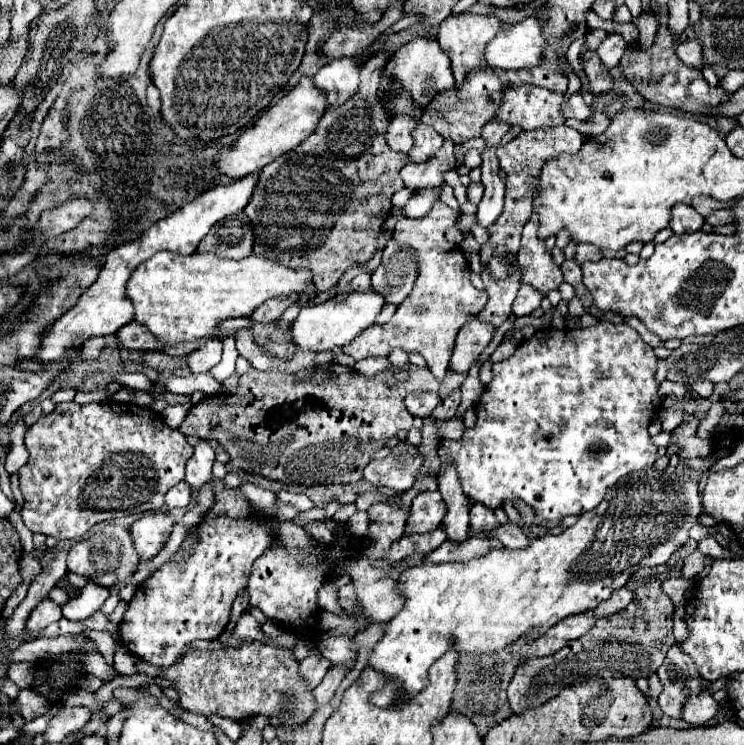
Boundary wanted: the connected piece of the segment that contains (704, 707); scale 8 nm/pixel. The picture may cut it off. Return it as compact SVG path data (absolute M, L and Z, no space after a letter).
M702 693L702 695L690 697L686 701L684 711L682 711L682 719L688 721L690 725L706 725L716 719L718 711L720 711L718 701L712 695Z

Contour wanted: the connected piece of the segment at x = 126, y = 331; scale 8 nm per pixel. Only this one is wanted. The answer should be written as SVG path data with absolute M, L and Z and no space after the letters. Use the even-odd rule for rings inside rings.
M130 321L116 335L118 335L120 347L126 347L126 349L142 349L142 351L158 351L158 349L162 349L160 339L156 335L152 335L148 331L148 327L138 323L138 321Z

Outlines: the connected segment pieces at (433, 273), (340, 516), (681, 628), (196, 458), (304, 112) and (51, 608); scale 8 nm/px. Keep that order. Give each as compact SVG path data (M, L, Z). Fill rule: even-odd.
M438 201L432 207L432 211L420 221L402 219L396 223L394 239L418 251L418 263L420 263L418 281L412 293L398 305L388 325L368 327L366 331L362 331L362 335L358 335L354 341L342 347L344 353L360 361L372 355L386 357L394 347L402 347L406 351L418 351L426 359L436 379L444 377L458 329L466 323L470 315L480 313L488 301L488 295L470 283L470 267L460 247L448 243L444 237L444 231L454 223L456 223L456 211L452 211L442 201Z
M355 503L344 504L340 509L335 513L333 519L337 524L345 524L339 522L347 522L348 519L357 511Z
M684 607L674 609L674 635L676 635L678 643L682 639L686 639L686 635L688 635L688 627L686 627L686 621L684 621Z
M200 441L196 447L194 447L194 453L192 457L188 459L186 463L186 477L184 481L192 487L192 501L188 505L188 509L192 509L196 505L196 491L208 483L208 481L214 481L210 471L212 471L212 463L214 463L216 455L214 455L214 449L206 443L206 441Z
M302 77L300 83L288 95L284 95L250 129L246 129L238 137L238 141L232 145L232 149L226 149L226 151L220 153L218 175L238 179L238 177L262 171L264 165L268 165L276 157L292 151L306 137L310 137L316 131L316 125L318 125L320 117L324 115L324 111L326 111L326 95L324 95L324 91L314 85L312 77Z
M44 599L30 613L30 617L26 621L26 629L42 631L42 627L48 627L50 623L58 621L60 617L62 617L62 607L56 605L54 601L50 601L50 599Z

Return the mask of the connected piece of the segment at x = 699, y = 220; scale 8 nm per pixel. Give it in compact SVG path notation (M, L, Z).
M676 203L670 209L670 229L674 233L688 233L688 231L698 231L704 225L704 217L698 215L698 211L694 211L694 207L684 205L684 203Z

